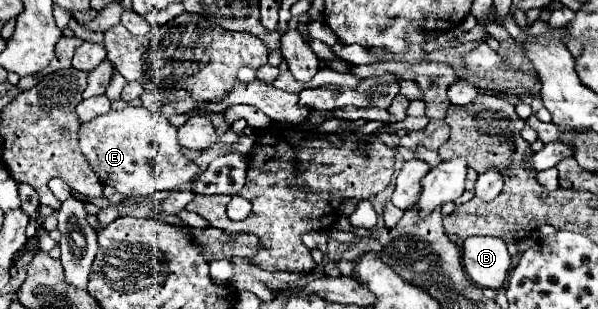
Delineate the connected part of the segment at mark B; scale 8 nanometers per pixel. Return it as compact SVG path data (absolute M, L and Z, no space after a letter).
M467 238L463 268L479 288L499 290L507 278L511 256L501 238Z

